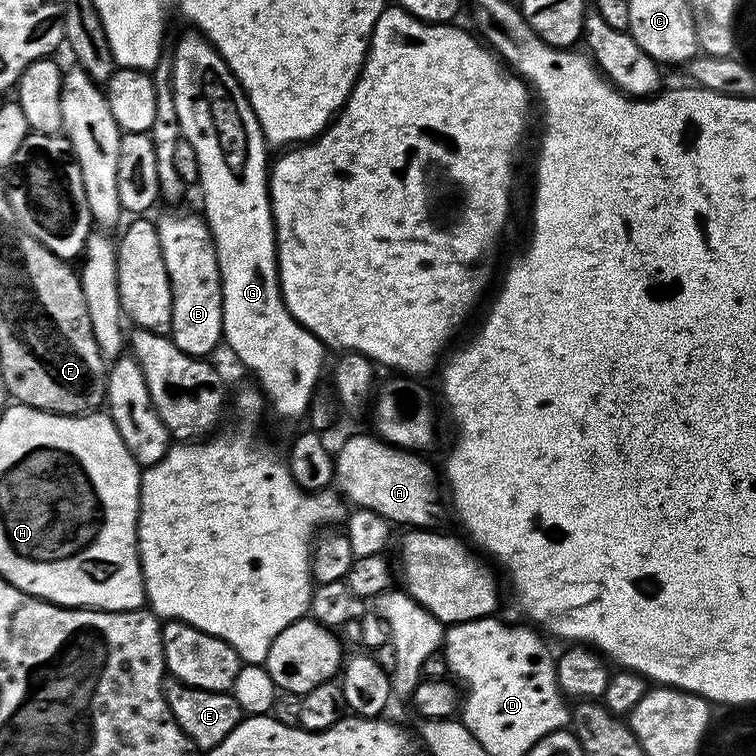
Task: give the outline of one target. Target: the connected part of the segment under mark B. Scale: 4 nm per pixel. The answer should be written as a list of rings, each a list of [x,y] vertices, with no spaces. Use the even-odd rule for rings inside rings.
[[[168,212],[155,221],[158,242],[162,246],[162,262],[166,262],[166,274],[172,291],[172,340],[191,356],[211,357],[216,347],[221,347],[222,286],[216,257],[216,243],[203,215],[192,212],[180,214]]]

